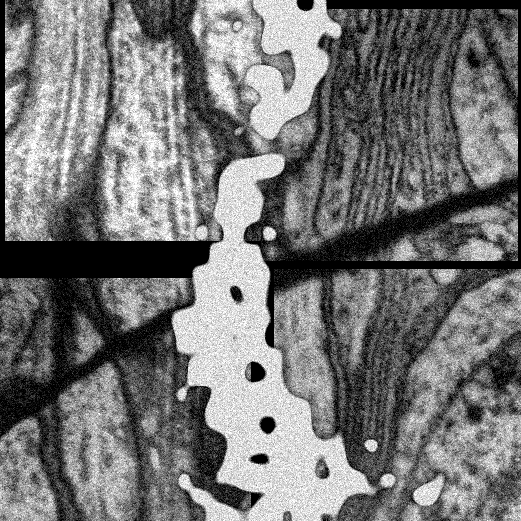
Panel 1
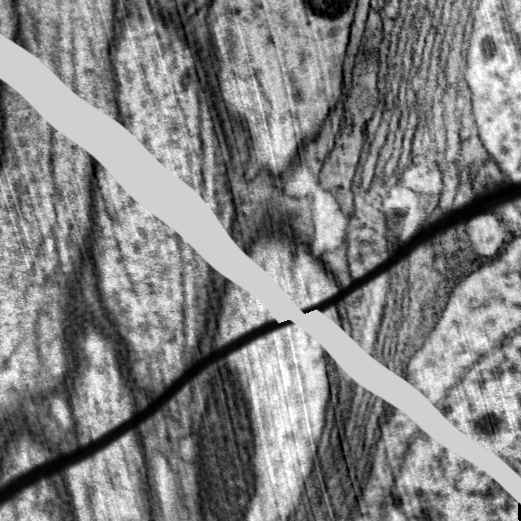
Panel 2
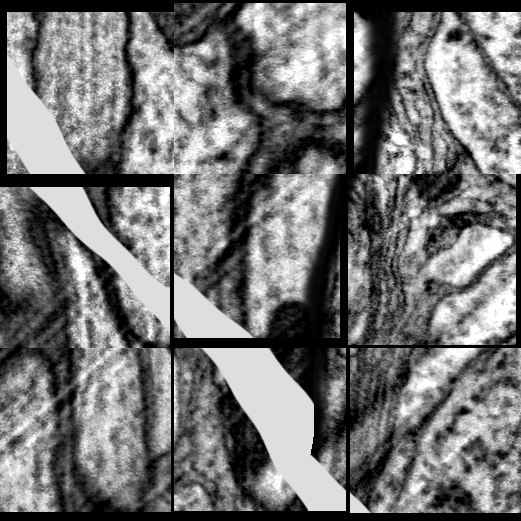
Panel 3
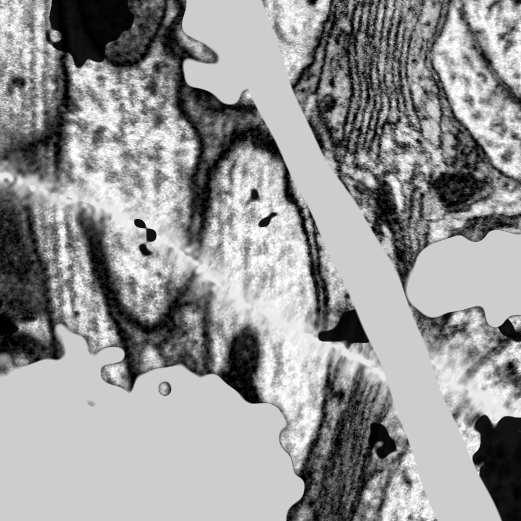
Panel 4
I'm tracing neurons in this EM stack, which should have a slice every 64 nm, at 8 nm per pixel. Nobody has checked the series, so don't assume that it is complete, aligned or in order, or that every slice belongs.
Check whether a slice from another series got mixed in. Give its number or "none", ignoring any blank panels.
none

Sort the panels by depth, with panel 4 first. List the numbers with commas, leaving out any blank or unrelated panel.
4, 3, 1, 2

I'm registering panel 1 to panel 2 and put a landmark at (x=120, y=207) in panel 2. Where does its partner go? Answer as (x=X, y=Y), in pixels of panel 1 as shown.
(x=126, y=172)

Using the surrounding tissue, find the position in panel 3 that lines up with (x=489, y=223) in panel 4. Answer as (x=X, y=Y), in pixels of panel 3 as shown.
(x=465, y=220)

